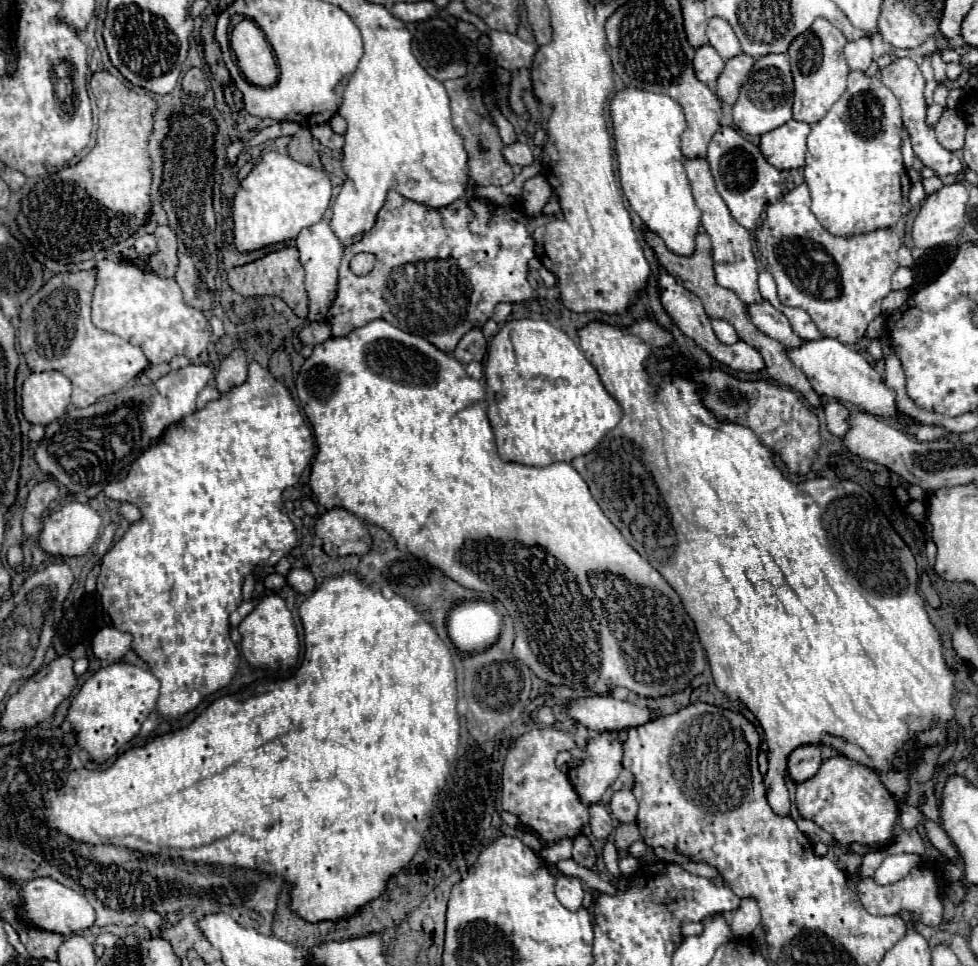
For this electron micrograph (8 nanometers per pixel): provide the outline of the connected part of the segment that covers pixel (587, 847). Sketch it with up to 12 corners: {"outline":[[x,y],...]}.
{"outline":[[581,834],[573,844],[573,860],[579,866],[595,866],[595,850]]}

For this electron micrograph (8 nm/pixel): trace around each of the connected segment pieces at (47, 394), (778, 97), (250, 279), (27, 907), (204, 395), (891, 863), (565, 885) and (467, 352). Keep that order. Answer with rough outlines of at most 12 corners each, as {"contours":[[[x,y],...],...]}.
{"contours":[[[61,372],[31,374],[23,414],[31,424],[63,416],[71,380]],[[785,54],[757,58],[733,106],[741,132],[761,136],[793,118]],[[293,246],[231,268],[241,296],[279,296],[307,318],[305,270]],[[53,878],[21,888],[31,928],[69,936],[95,922],[93,906]],[[207,386],[197,396],[197,408],[219,398],[219,390]],[[917,854],[887,856],[875,870],[877,884],[893,884],[917,864]],[[559,876],[555,894],[567,910],[579,910],[583,886],[579,878]],[[481,328],[459,340],[453,356],[469,364],[487,352]]]}

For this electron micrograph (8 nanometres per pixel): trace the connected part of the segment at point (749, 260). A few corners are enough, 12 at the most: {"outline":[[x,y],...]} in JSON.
{"outline":[[685,158],[717,282],[761,302],[751,236],[715,190],[709,162]]}

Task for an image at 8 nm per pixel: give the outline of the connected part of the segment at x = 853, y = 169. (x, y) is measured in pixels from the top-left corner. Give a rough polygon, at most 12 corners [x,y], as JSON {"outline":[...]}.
{"outline":[[875,76],[811,126],[811,212],[835,236],[909,214],[901,108]]}

